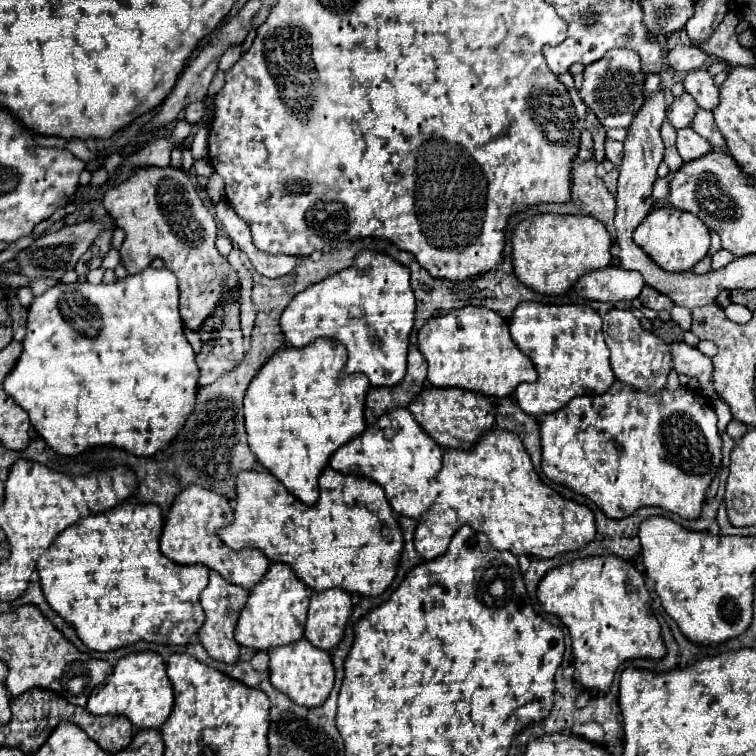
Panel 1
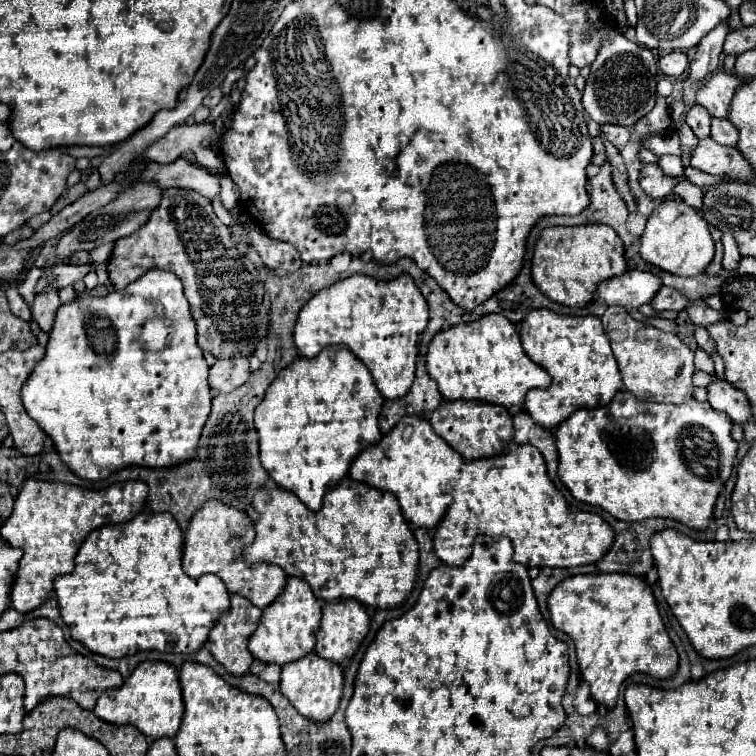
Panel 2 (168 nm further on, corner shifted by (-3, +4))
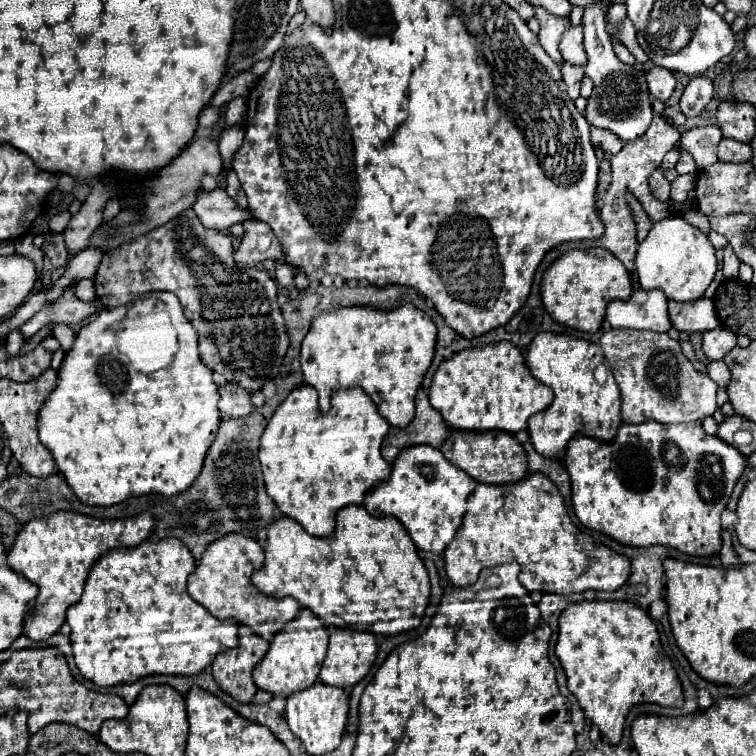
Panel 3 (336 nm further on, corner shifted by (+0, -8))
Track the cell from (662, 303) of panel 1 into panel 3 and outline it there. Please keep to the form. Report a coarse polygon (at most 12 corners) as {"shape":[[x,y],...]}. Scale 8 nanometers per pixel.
{"shape":[[708,298],[668,300],[672,326],[704,332],[720,326]]}

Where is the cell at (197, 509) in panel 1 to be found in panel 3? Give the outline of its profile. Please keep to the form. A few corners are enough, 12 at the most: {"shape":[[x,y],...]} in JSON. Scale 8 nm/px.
{"shape":[[238,532],[208,544],[188,594],[212,616],[272,640],[292,598],[250,582],[264,552]]}

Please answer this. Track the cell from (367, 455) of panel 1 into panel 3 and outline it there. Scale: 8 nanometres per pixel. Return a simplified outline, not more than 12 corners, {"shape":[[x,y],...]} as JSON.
{"shape":[[404,448],[366,492],[416,548],[440,554],[476,480],[438,448]]}

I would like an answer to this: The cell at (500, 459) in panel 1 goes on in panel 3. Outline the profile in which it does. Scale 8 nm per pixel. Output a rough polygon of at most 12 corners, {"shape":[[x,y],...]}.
{"shape":[[542,476],[476,484],[444,568],[516,560],[528,592],[618,590],[624,554]]}

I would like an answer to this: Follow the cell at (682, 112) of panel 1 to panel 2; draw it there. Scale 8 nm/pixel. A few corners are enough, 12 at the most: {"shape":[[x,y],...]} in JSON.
{"shape":[[699,104],[689,110],[685,122],[699,140],[709,138],[711,116]]}

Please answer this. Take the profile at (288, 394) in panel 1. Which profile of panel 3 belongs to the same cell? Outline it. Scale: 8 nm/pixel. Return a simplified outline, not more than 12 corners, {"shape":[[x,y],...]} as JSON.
{"shape":[[308,384],[260,438],[268,496],[312,536],[390,474],[364,390]]}

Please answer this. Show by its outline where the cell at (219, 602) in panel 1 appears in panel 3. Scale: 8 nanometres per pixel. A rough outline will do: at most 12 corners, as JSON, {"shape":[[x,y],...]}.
{"shape":[[240,624],[238,646],[212,662],[214,680],[238,702],[258,690],[252,670],[268,642]]}

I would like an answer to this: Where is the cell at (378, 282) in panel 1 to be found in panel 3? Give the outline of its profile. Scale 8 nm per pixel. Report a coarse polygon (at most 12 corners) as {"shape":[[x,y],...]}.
{"shape":[[412,304],[320,312],[302,340],[322,412],[360,386],[414,418],[434,322]]}

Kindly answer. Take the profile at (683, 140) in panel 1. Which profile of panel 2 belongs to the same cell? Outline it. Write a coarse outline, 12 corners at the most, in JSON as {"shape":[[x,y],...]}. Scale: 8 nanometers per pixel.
{"shape":[[701,140],[691,166],[729,182],[755,178],[737,148]]}

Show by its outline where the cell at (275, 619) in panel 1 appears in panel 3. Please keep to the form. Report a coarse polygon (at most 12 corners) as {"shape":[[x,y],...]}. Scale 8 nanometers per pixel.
{"shape":[[308,608],[272,638],[252,672],[286,698],[318,680],[328,628]]}

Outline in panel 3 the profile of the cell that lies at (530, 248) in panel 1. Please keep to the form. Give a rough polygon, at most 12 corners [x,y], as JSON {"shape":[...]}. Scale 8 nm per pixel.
{"shape":[[606,248],[564,252],[540,298],[556,322],[602,326],[610,300],[628,300],[628,270]]}

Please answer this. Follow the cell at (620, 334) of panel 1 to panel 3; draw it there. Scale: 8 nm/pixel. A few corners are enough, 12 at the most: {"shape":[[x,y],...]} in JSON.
{"shape":[[610,328],[600,346],[624,422],[702,422],[718,384],[668,334]]}

